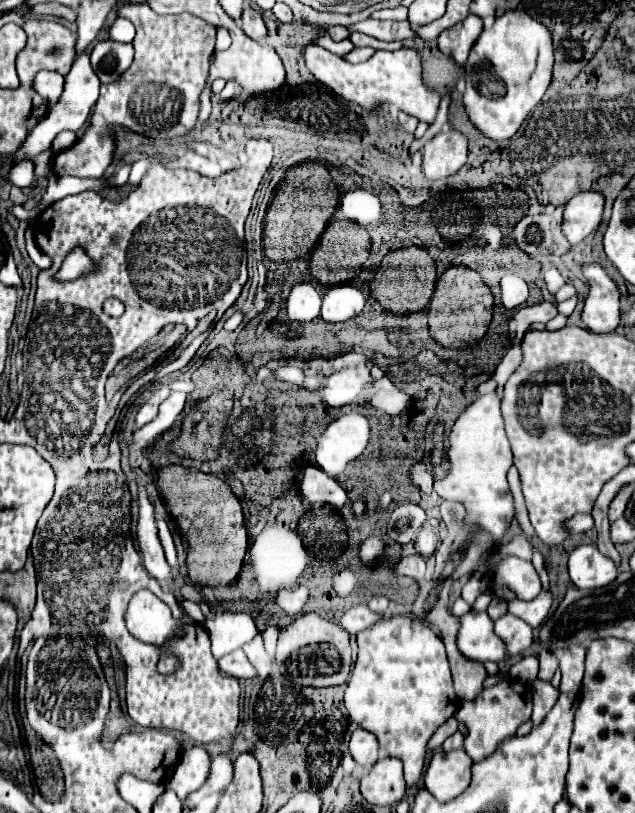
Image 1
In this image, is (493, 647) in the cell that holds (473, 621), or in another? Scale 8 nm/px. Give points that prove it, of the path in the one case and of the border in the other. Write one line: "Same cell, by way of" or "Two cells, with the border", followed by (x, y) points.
Same cell, by way of (481, 639)

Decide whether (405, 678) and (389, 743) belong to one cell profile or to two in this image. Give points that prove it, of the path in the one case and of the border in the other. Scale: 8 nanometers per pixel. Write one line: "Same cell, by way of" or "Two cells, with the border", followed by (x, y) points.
Same cell, by way of (395, 713)

